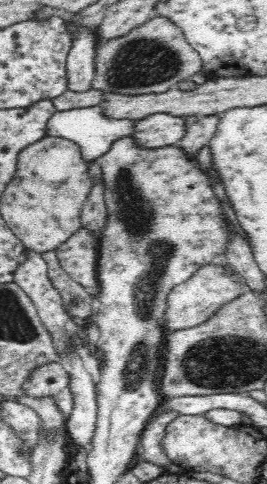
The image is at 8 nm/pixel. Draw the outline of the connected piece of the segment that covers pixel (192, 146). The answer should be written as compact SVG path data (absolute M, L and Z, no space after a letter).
M220 115L203 116L186 126L186 134L177 143L189 158L195 158L199 149L208 145L220 122Z

